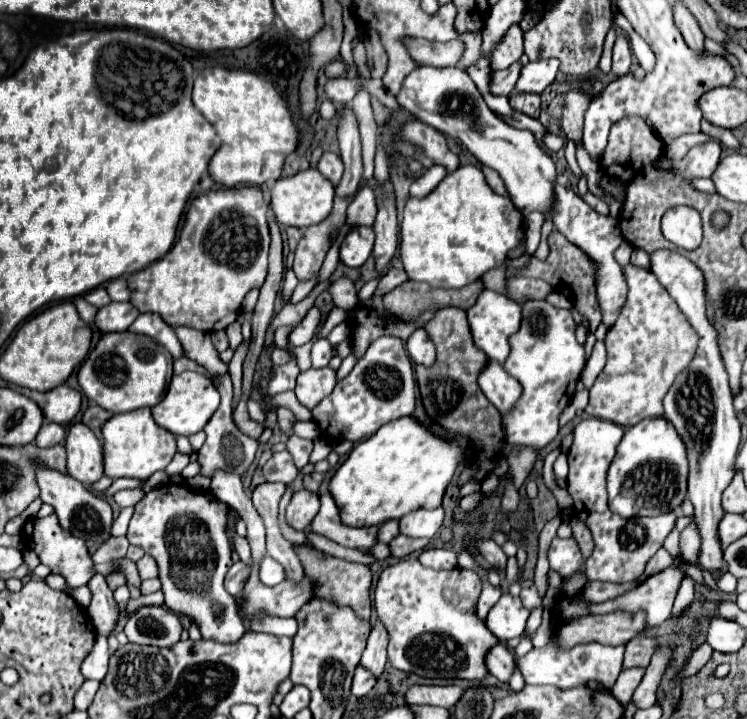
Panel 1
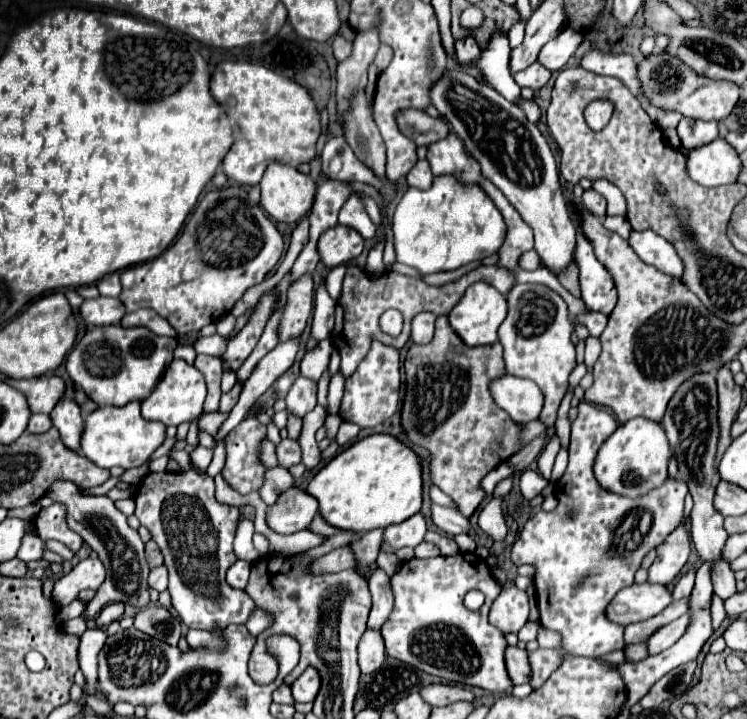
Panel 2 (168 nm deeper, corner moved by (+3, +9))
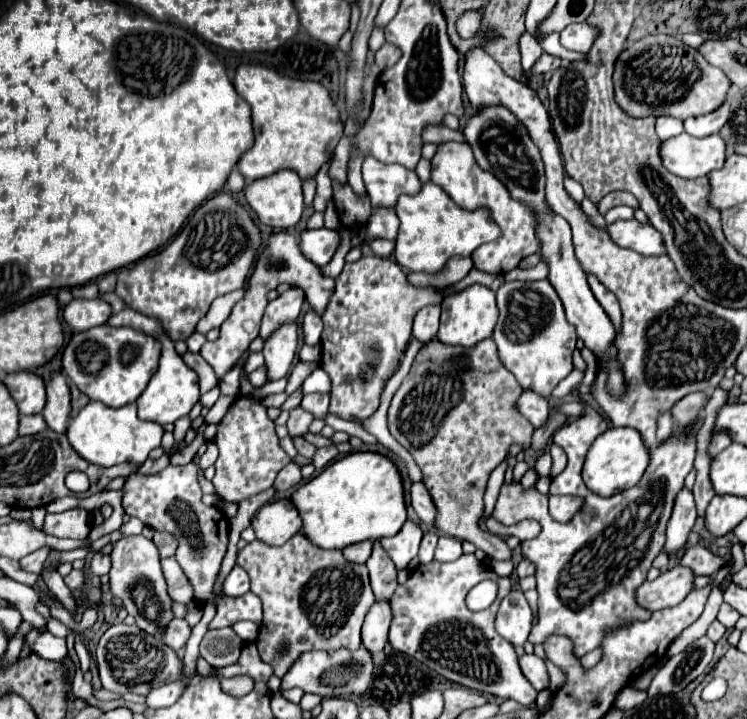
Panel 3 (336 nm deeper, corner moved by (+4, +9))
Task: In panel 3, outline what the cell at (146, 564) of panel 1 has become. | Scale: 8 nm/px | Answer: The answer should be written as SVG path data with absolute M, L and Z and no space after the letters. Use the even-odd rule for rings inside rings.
M154 533L152 541L156 543L158 551L162 557L172 557L174 551L176 551L176 539L172 539L172 535L164 535L164 533Z

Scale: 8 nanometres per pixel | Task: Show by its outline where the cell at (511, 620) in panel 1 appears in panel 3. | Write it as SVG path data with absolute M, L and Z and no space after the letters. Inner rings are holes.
M512 589L496 613L496 631L512 645L524 645L532 629L532 609L520 589Z

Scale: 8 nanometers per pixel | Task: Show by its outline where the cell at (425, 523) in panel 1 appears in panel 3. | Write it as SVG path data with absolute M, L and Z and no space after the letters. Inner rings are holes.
M406 521L404 527L394 537L380 539L382 549L394 561L396 569L404 569L412 557L418 553L418 545L422 539L422 529L414 521Z

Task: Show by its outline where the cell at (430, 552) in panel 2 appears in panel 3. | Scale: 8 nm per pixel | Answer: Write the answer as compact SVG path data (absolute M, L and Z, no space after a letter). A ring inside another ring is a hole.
M428 531L420 543L420 551L418 551L418 559L420 563L428 563L434 559L434 549L438 543L438 533L436 531Z

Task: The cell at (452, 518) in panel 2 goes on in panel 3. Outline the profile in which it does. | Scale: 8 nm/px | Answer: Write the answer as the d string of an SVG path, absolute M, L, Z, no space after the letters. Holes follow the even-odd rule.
M412 483L412 489L410 489L410 497L412 497L412 507L416 511L416 515L430 527L436 525L436 505L426 489L426 485L422 483Z

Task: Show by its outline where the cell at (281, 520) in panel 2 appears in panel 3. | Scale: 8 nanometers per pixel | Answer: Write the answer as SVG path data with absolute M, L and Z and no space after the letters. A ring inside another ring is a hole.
M292 499L270 501L252 519L256 537L268 545L282 545L302 529L302 519L296 513Z

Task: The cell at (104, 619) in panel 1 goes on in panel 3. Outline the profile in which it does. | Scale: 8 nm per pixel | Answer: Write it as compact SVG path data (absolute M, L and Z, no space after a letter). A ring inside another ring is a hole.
M96 553L96 555L92 557L92 561L90 561L90 573L94 573L94 575L106 575L106 573L108 573L108 567L110 567L108 555Z

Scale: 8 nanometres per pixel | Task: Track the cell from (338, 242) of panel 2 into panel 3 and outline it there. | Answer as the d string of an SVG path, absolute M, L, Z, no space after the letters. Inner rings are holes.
M326 227L316 231L304 231L300 237L300 251L304 251L304 257L308 257L318 267L324 267L332 261L338 245L340 233Z

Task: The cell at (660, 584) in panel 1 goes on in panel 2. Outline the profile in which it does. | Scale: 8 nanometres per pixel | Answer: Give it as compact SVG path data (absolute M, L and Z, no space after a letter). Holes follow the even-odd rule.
M683 519L679 527L657 547L657 559L649 569L649 583L669 585L685 567L691 553L691 539L685 523L687 519Z

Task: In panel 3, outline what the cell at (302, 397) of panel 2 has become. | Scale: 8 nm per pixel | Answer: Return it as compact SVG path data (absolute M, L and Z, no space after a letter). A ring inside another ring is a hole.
M302 407L290 409L290 419L288 419L290 437L298 437L298 435L306 433L310 423L312 423L312 419L314 419L314 415L310 415L310 411L304 411Z

